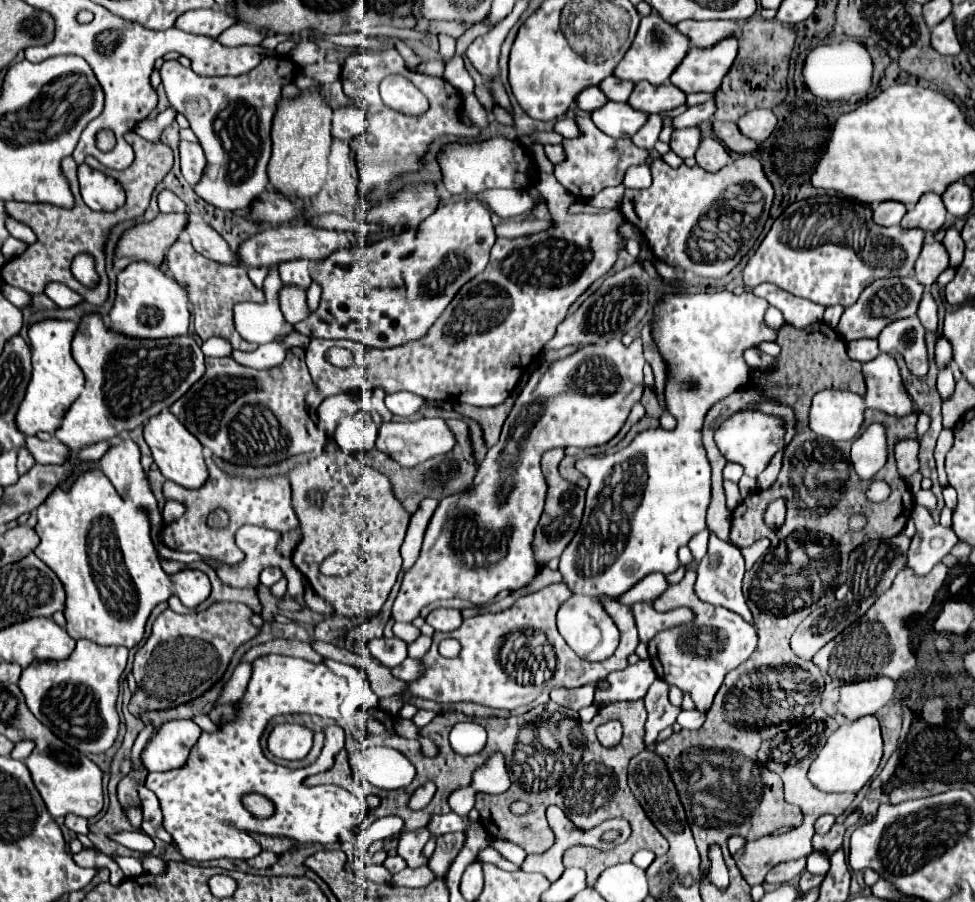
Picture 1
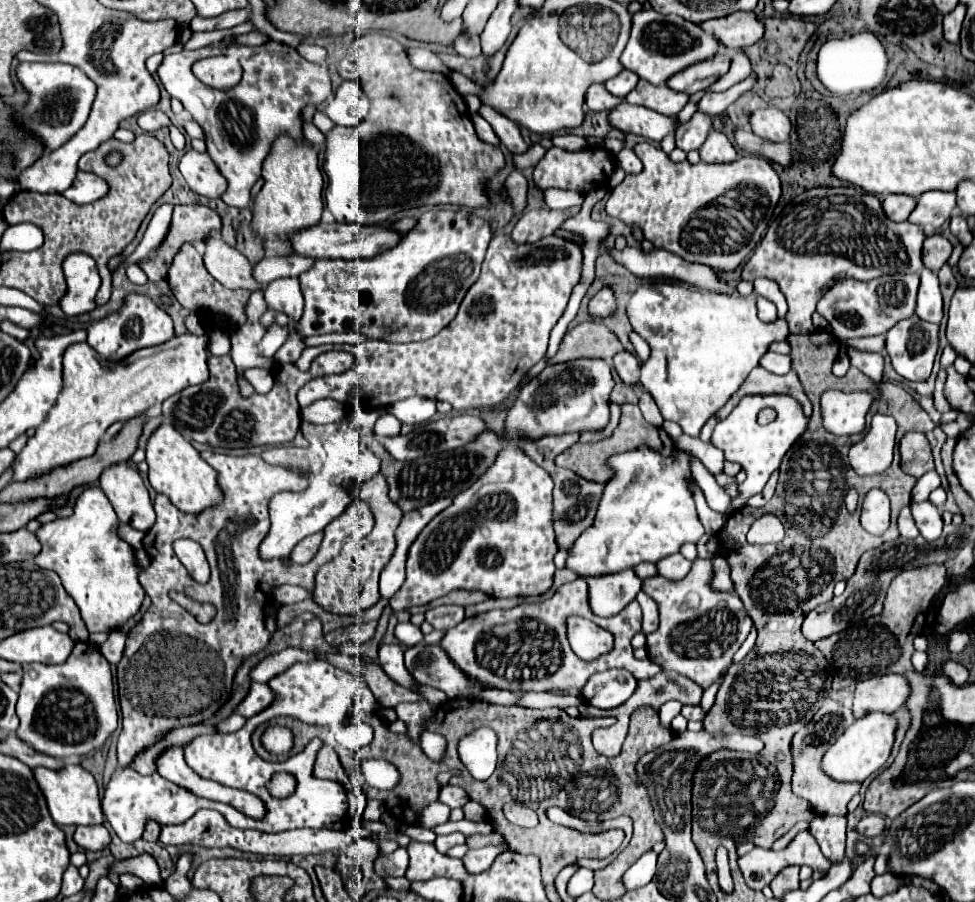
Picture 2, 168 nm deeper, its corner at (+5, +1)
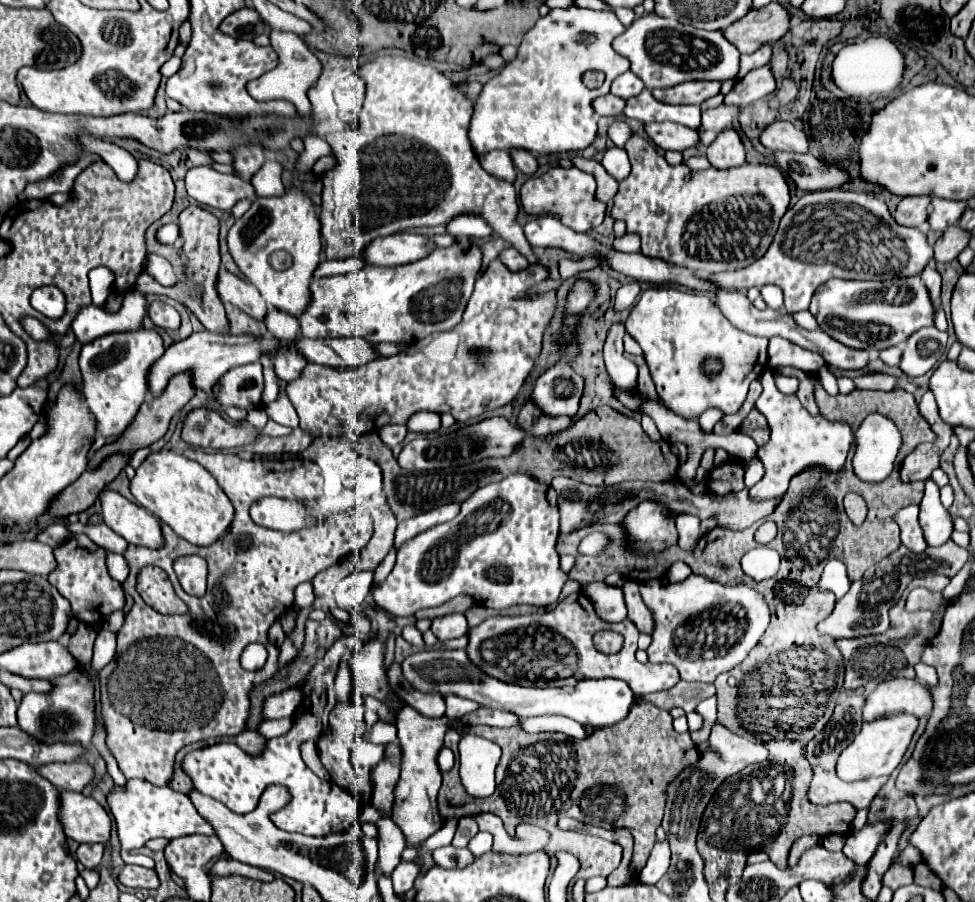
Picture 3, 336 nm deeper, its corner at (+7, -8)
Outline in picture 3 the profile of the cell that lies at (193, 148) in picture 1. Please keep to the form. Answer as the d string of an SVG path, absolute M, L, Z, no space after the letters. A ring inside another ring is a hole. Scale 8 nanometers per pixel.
M196 166L186 172L188 194L204 204L218 210L230 210L242 198L254 198L250 182L240 180L234 174L220 174L210 166Z

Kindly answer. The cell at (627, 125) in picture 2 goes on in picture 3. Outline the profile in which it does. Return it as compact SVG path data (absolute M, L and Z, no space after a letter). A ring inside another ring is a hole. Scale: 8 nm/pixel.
M650 122L644 124L650 140L662 150L684 150L688 146L698 146L698 132L674 122Z

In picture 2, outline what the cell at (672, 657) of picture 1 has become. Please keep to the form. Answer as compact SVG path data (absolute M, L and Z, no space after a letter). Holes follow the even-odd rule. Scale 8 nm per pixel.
M696 559L690 573L680 581L670 581L660 575L642 581L642 591L660 607L660 627L646 641L650 659L666 671L678 671L690 677L704 689L730 665L732 655L752 629L752 619L746 615L742 599L732 591L710 591L710 575L710 559Z

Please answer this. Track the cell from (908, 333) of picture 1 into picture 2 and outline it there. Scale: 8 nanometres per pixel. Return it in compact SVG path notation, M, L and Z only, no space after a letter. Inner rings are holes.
M916 315L896 323L886 335L886 351L894 369L908 381L930 377L938 351L940 325L926 323Z

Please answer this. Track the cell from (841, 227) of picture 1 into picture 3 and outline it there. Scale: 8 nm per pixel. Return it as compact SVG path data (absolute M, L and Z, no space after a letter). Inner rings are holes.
M844 188L816 190L806 192L780 220L776 236L768 252L758 258L754 264L736 270L734 274L716 274L716 282L726 288L760 288L764 284L776 284L784 292L784 308L788 314L808 308L812 294L820 284L830 278L846 280L894 280L918 276L932 258L932 246L926 242L926 236L918 228L906 228L896 224L884 200L868 192L854 192Z

